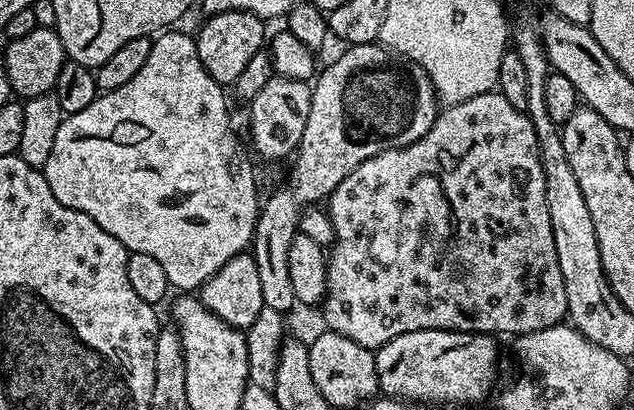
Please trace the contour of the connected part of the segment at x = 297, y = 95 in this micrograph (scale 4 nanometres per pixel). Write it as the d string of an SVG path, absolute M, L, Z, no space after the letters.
M274 75L263 90L248 101L249 136L253 139L253 148L265 160L281 160L296 153L303 138L303 126L307 126L307 114L311 110L313 93L310 85L303 80L291 80Z

